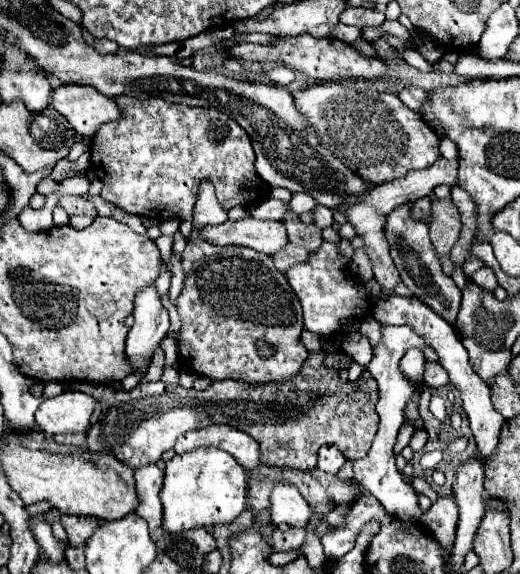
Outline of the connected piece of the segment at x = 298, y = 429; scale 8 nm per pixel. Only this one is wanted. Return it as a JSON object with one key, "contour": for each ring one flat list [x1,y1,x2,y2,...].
{"contour":[[324,351,310,353,300,373,288,381,256,385,228,379,214,381,206,391,170,387,162,381,142,383,132,391,114,391,108,385,76,381,74,389,90,393,102,403,102,415,88,431,88,449,112,451,122,463,136,469,156,463,164,451,174,447,180,435,208,427,210,423,224,423,234,425,258,441,264,465,288,465,312,471,322,445,336,445,346,459,364,457,378,429,376,379,364,373,364,385,342,381,340,367,326,367,324,359]]}

